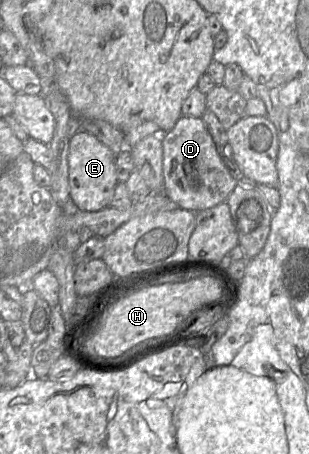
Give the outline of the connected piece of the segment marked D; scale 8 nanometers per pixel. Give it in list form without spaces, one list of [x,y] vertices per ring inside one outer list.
[[[181,115],[175,126],[167,133],[162,133],[164,193],[180,208],[194,213],[212,208],[225,202],[238,184],[221,158],[216,145],[202,118]]]

